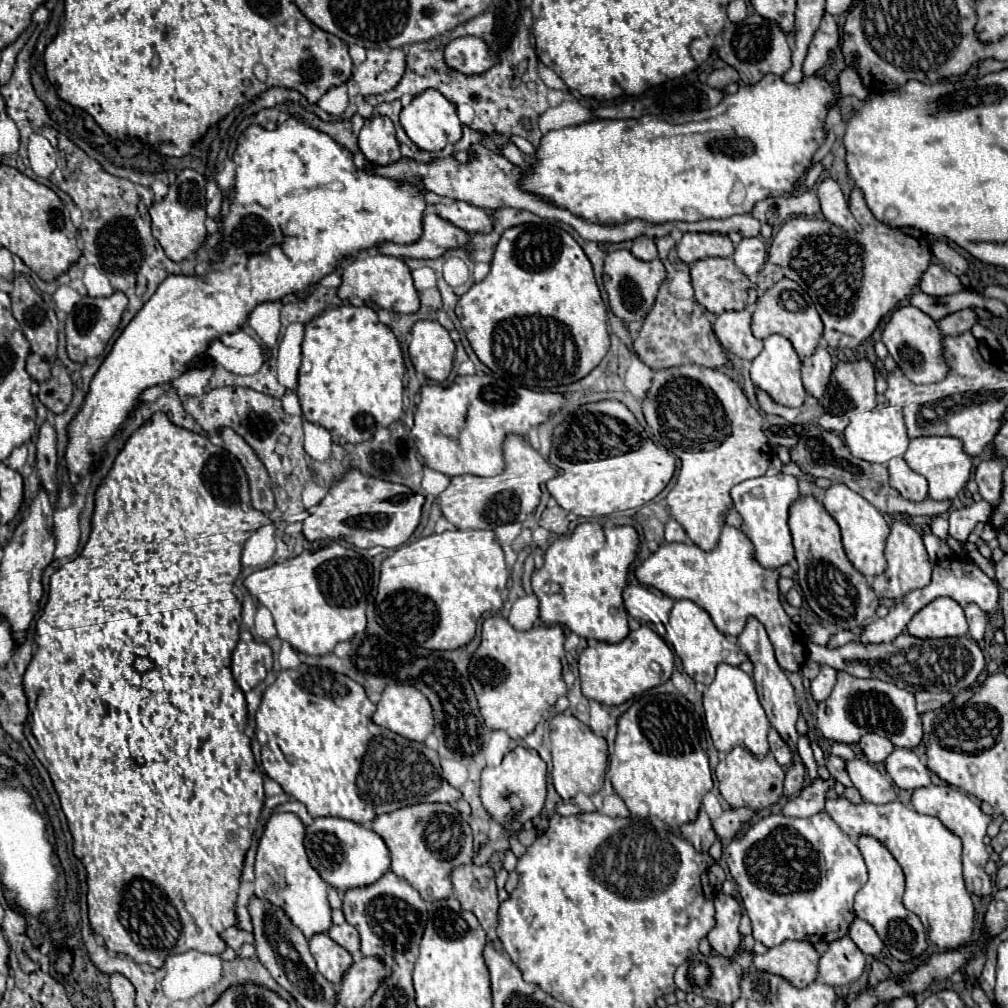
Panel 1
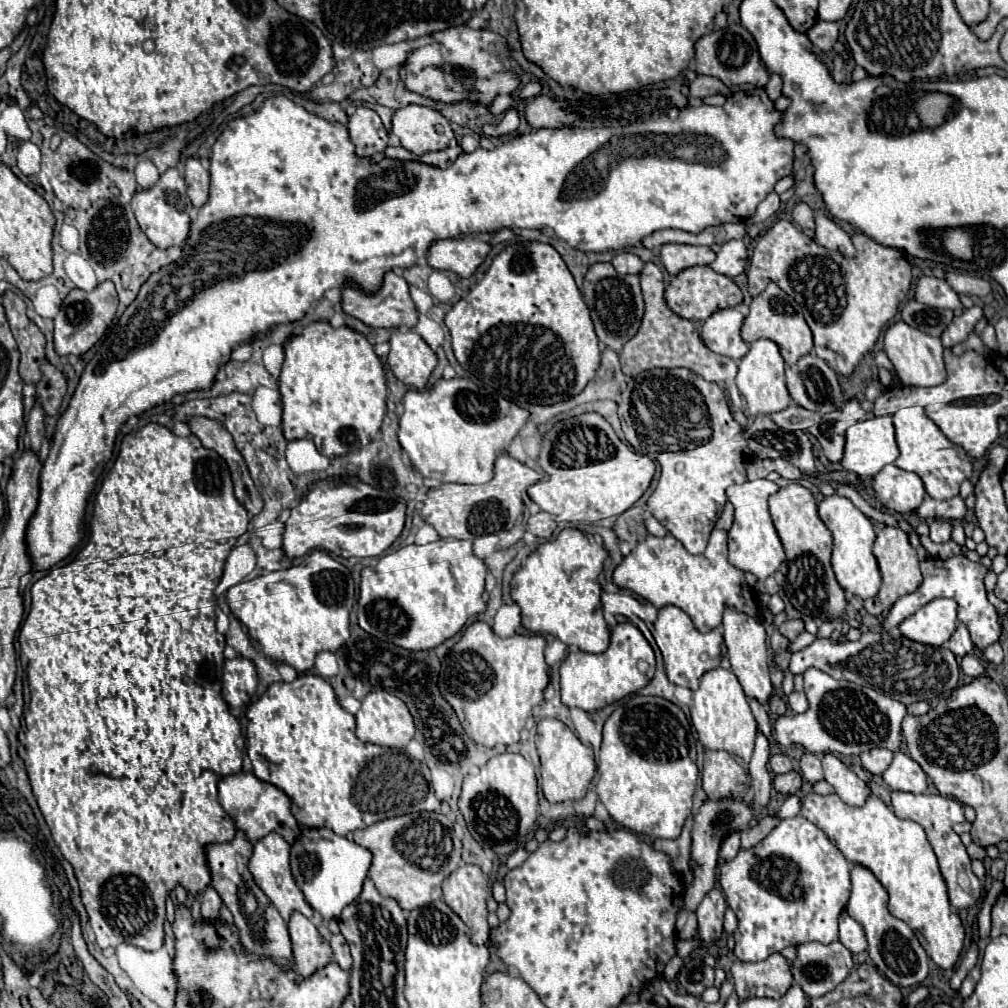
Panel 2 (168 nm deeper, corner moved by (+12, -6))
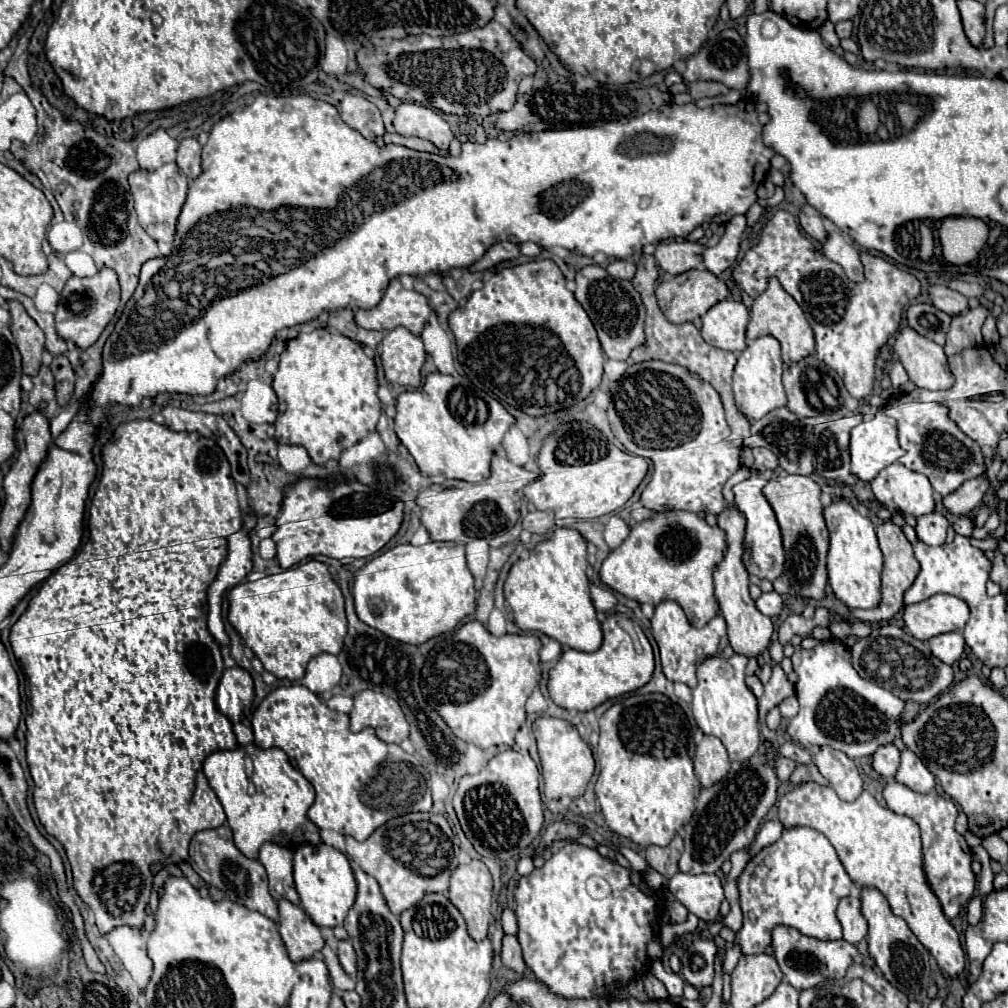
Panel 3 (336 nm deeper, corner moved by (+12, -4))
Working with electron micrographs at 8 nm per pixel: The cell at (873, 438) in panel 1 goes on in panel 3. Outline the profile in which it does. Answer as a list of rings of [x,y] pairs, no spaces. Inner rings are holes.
[[[882,411],[850,431],[850,467],[862,481],[872,481],[884,467],[898,461],[902,455],[904,451],[896,437],[896,421]]]

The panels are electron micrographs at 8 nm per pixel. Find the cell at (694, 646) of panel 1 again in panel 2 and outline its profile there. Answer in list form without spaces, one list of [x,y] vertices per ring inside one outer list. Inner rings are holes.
[[[674,605],[662,607],[658,611],[658,631],[656,631],[656,623],[654,623],[652,635],[654,635],[655,641],[658,641],[658,649],[662,651],[668,681],[674,685],[682,685],[682,687],[696,691],[700,677],[706,671],[720,665],[723,651],[722,631],[712,629],[708,633],[700,633],[692,625],[692,619],[680,607],[674,607]]]

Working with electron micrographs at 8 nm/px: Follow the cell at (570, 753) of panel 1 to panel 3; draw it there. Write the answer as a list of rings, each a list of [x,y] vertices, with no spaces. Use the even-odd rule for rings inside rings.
[[[538,717],[534,721],[534,735],[538,741],[538,753],[542,763],[542,777],[544,777],[544,795],[548,799],[560,797],[580,797],[586,791],[588,781],[594,773],[594,757],[590,745],[582,741],[576,727],[564,719],[556,717]]]

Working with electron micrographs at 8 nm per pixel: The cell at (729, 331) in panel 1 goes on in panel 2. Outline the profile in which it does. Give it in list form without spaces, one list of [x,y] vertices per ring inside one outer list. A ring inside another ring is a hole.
[[[736,307],[716,311],[704,321],[700,329],[700,337],[710,351],[738,361],[748,353],[748,345],[740,337],[742,321],[744,315]]]

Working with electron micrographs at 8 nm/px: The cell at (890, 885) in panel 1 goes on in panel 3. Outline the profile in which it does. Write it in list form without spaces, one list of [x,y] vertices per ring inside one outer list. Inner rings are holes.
[[[862,887],[860,889],[860,903],[862,903],[862,915],[868,921],[868,933],[866,941],[870,957],[878,965],[878,969],[884,973],[884,977],[902,993],[906,993],[910,999],[916,999],[928,985],[930,977],[930,953],[928,949],[914,937],[914,933],[908,929],[906,921],[902,917],[896,917],[890,911],[890,905],[886,897],[874,889],[874,887]]]

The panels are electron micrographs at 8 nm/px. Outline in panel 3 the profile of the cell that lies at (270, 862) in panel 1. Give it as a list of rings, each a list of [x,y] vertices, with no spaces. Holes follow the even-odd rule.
[[[272,841],[260,847],[258,861],[264,865],[270,881],[270,893],[276,901],[288,899],[294,905],[300,905],[294,879],[292,879],[292,853]]]

